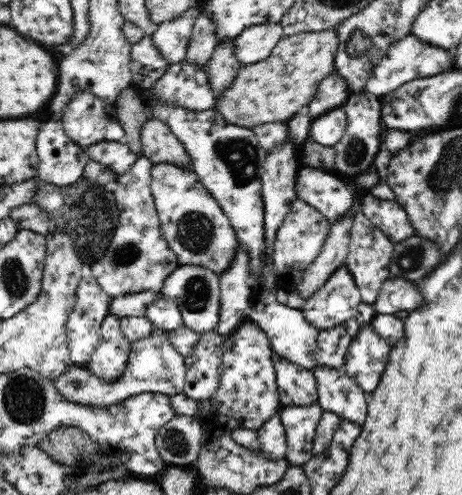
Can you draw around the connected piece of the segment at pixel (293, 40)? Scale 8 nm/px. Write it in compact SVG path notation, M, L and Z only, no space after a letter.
M334 28L283 36L268 58L240 67L232 86L216 95L214 109L228 123L240 127L252 128L269 122L285 123L296 112L305 111L320 82L334 73L338 44L340 40Z

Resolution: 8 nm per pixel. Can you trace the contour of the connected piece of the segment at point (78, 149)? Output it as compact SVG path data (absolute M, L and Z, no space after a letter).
M62 121L41 123L36 136L36 178L40 183L70 186L83 178L84 166L90 160L86 147L76 144L64 131Z

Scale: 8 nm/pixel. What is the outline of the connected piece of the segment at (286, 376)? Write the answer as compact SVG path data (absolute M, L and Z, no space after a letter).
M276 354L272 359L274 359L274 371L276 371L282 408L288 405L310 406L318 403L318 387L312 371L296 366Z

